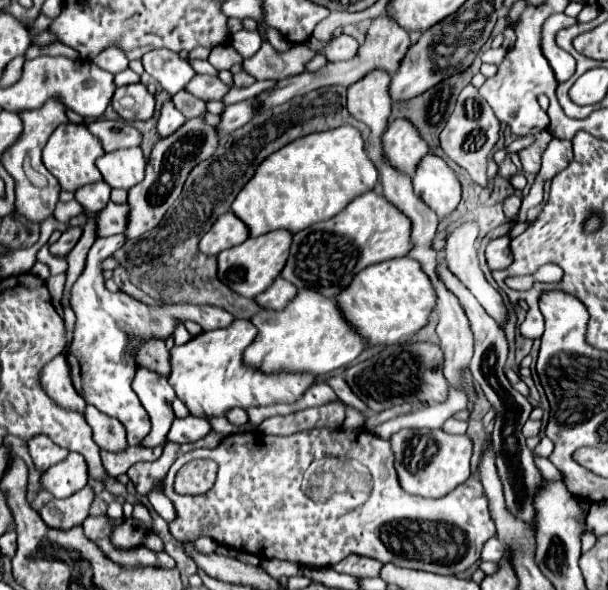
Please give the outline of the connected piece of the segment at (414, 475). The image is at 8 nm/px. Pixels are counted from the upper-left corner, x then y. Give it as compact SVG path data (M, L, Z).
M400 430L392 436L396 468L400 484L406 492L422 498L442 498L470 478L472 440L462 434L446 434L442 430Z

